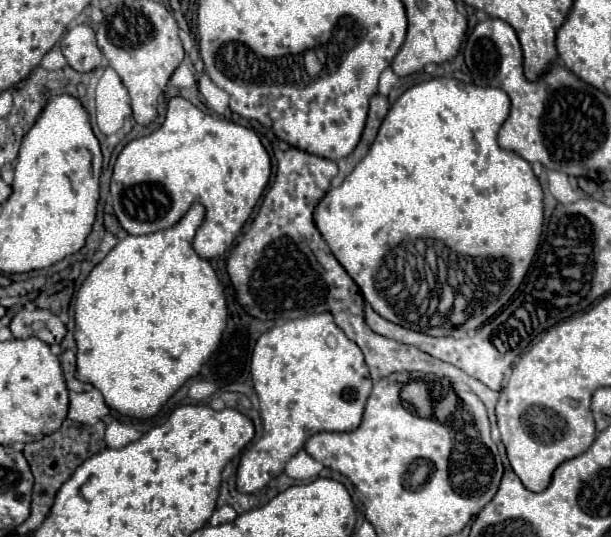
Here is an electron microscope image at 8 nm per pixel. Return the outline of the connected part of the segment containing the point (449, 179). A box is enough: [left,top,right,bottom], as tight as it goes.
[315,77,543,335]

